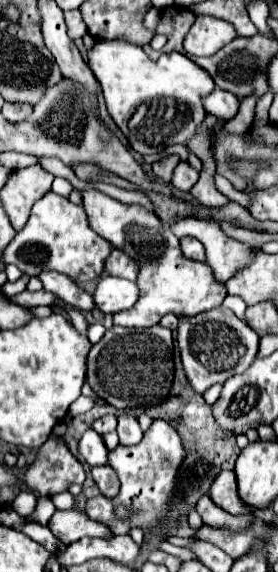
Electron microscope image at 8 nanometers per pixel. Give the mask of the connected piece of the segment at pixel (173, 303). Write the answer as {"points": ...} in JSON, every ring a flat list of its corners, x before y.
{"points":[[89,189,83,193,83,207,89,217,89,225,107,239,115,249,125,251,139,263,137,287,139,299,133,309,113,315,113,323,121,327,153,327,163,315,173,313,177,317,193,317,201,311,215,309,227,297,225,283,213,277,213,269,207,263,191,261,181,253,179,239,155,213,145,213,141,205,125,205,105,193]]}

